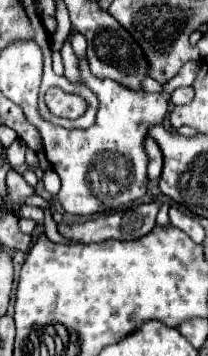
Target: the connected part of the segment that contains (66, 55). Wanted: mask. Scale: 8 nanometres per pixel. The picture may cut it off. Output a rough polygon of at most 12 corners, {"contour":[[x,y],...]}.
{"contour":[[66,40],[62,48],[64,76],[80,84],[78,58]]}

